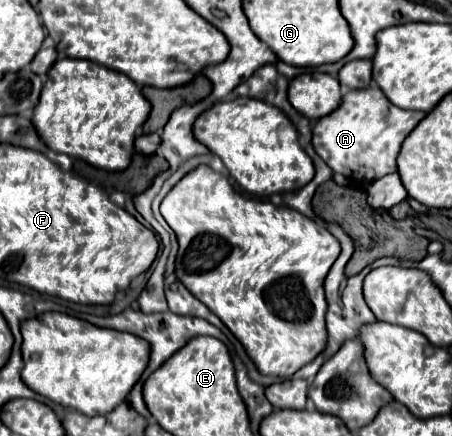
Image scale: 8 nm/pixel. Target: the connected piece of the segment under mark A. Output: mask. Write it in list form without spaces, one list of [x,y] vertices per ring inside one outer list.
[[[376,85],[352,89],[342,97],[342,103],[334,113],[316,121],[312,145],[334,173],[342,173],[350,179],[366,177],[368,181],[376,181],[388,173],[396,173],[400,145],[424,115],[426,113],[422,111],[408,111],[392,105]]]

